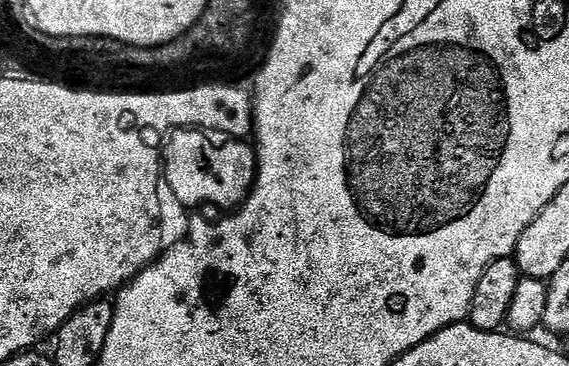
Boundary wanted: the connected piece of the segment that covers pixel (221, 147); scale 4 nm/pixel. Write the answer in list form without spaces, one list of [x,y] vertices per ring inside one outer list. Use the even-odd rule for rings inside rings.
[[[200,128],[178,130],[167,146],[165,143],[165,183],[167,180],[175,198],[186,208],[215,204],[218,208],[226,208],[222,210],[237,209],[254,189],[258,178],[258,153],[245,139],[224,138],[222,142],[211,142],[204,132],[207,131]]]

